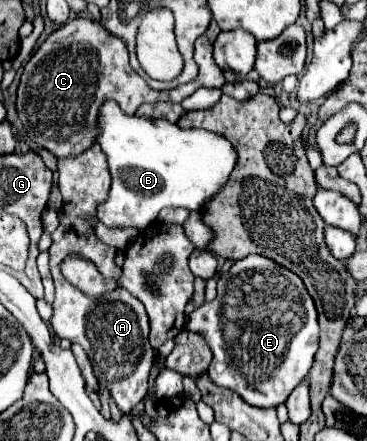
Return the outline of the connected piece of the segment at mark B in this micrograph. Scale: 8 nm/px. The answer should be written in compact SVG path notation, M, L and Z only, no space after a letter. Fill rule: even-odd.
M108 101L102 105L98 115L98 145L108 157L110 173L112 173L112 187L108 199L98 209L98 221L106 227L140 227L146 229L150 223L156 221L160 209L166 207L184 207L190 211L202 211L202 207L226 185L230 173L238 161L234 153L234 145L226 141L226 137L206 131L206 129L180 129L178 125L166 119L146 119L138 115L126 115L118 103Z

